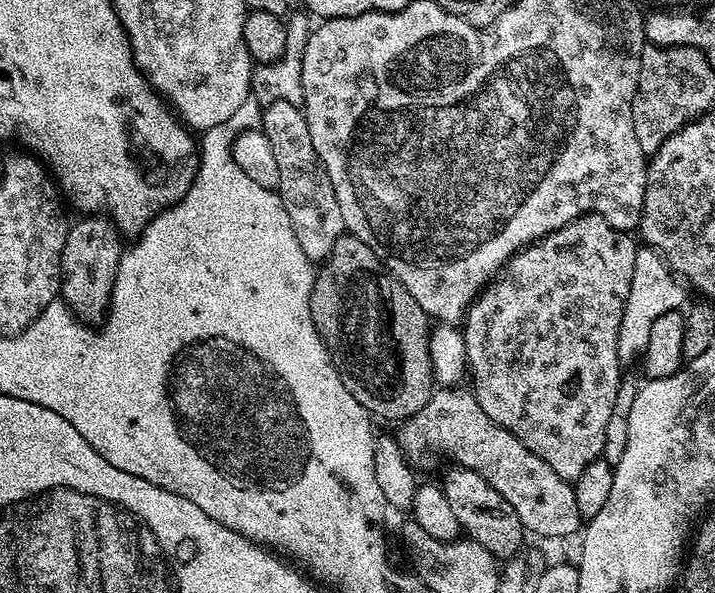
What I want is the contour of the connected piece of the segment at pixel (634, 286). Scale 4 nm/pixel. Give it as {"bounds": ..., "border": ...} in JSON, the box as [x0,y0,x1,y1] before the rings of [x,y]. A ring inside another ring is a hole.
{"bounds":[620,246,685,362],"border":[[[640,246],[634,258],[634,278],[630,278],[630,294],[626,298],[626,306],[622,314],[620,327],[620,359],[628,362],[643,357],[646,341],[650,339],[650,329],[662,314],[674,312],[685,307],[684,288],[675,272],[669,268],[663,256],[654,249]],[[684,304],[684,305],[683,305]]]}

